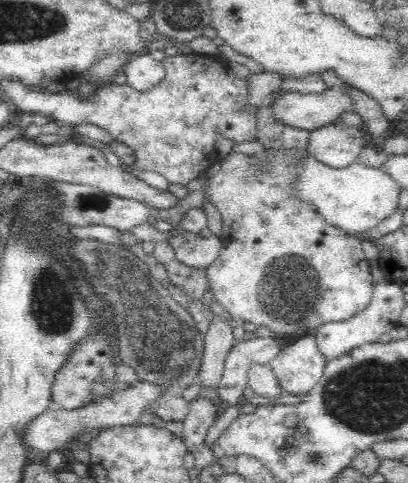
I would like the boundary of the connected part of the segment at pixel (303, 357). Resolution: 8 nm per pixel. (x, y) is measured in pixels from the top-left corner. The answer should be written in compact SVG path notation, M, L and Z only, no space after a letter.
M312 333L296 335L278 354L269 362L272 371L278 379L278 385L284 394L305 395L322 378L326 357L318 351L316 339Z

